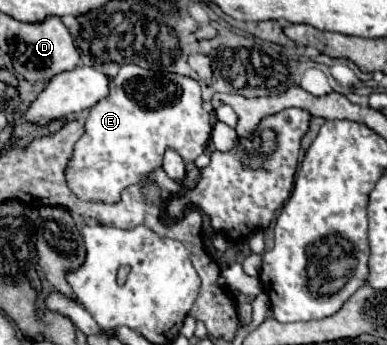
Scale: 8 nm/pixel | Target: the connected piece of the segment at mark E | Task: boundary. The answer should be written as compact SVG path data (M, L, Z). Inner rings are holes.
M124 64L122 70L110 80L110 94L90 108L84 124L84 134L74 144L72 158L66 166L66 184L80 200L104 204L120 202L124 188L138 184L152 170L158 170L162 166L162 156L168 148L176 150L182 156L184 164L194 162L204 152L210 140L210 132L210 114L202 108L200 84L194 78L170 72L152 72L136 64Z

